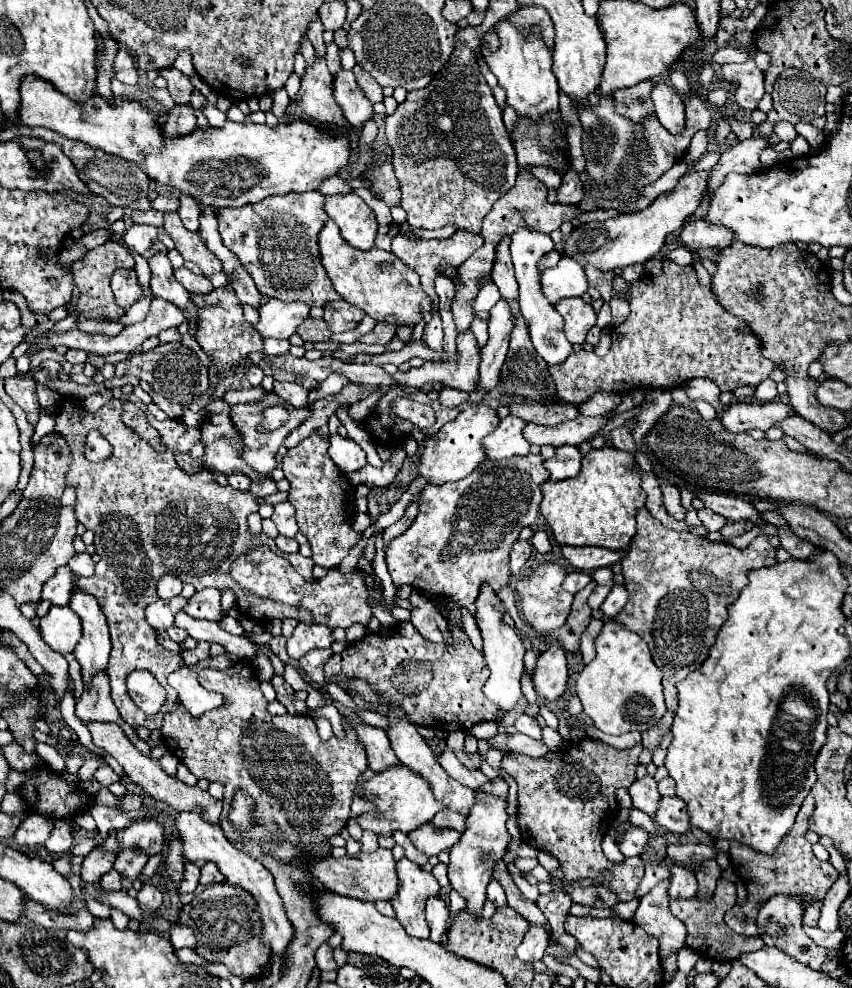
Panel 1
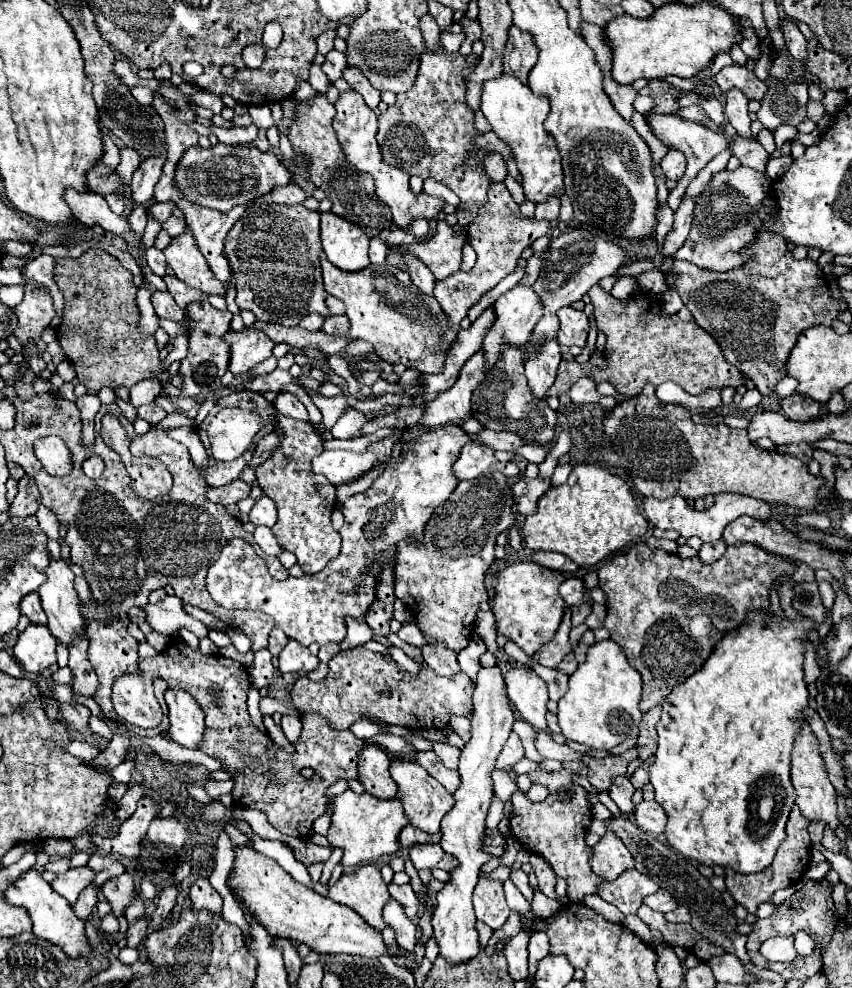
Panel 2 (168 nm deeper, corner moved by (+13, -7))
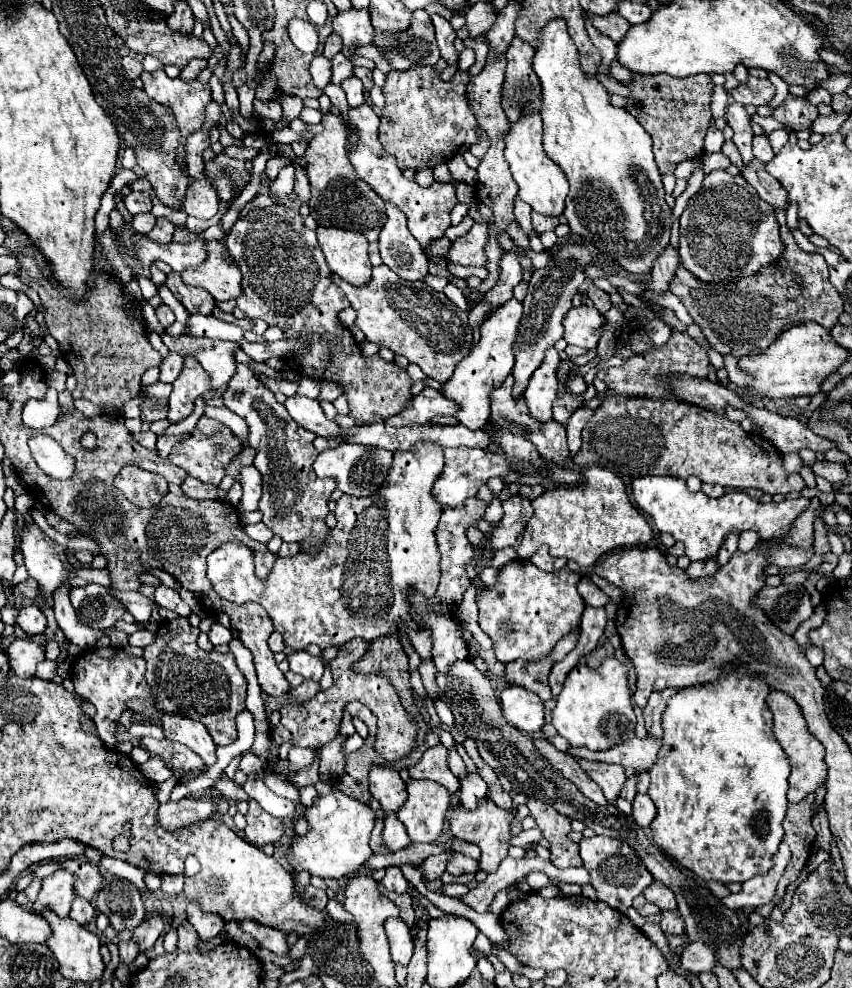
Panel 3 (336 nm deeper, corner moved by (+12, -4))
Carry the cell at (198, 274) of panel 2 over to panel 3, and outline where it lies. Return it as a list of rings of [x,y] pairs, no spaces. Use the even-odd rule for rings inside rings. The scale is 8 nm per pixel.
[[[208,241],[208,259],[182,277],[184,283],[206,289],[218,303],[242,295],[242,273],[236,263],[226,261],[226,247],[218,241]]]

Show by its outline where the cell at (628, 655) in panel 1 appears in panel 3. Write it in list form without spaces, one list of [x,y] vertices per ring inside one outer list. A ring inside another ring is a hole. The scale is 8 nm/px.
[[[608,657],[598,669],[590,669],[588,665],[574,667],[556,699],[552,725],[570,747],[586,747],[590,751],[606,751],[614,745],[622,745],[622,741],[632,739],[636,715],[630,701],[626,667],[616,657]]]

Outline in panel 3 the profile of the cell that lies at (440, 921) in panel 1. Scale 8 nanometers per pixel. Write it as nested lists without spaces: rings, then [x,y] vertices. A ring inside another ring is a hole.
[[[386,867],[386,875],[384,875],[382,883],[386,885],[388,891],[396,891],[396,893],[410,891],[410,883],[404,879],[400,867]]]

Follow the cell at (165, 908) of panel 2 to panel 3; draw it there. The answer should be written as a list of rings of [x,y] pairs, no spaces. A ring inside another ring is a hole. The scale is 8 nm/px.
[[[160,913],[148,917],[138,929],[134,929],[134,941],[138,943],[140,953],[146,953],[148,949],[154,947],[156,939],[164,933],[164,919],[160,917]]]

